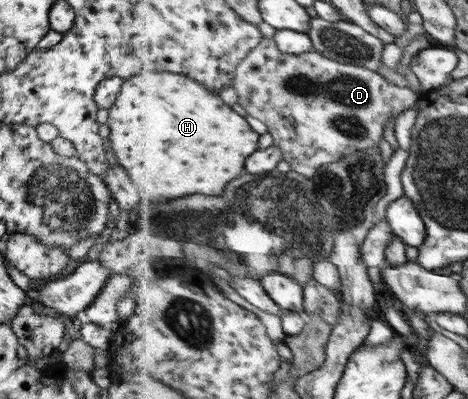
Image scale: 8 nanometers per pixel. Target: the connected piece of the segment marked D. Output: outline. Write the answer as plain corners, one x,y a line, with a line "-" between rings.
265,38
248,56
240,63
240,67
236,69
236,79
232,87
236,90
238,95
238,103
244,110
252,117
260,120
267,127
267,131
274,137
274,145
281,148
283,157
289,163
290,169
297,173
303,174
310,180
316,177
318,169
323,165
339,161
348,155
360,153
361,150
367,150
369,147
379,147
383,141
383,133
385,133
385,125
396,119
406,109
413,107
418,103
420,95
410,88
398,87
393,83
389,83
383,75
379,75
376,71
371,71
366,67
360,65
351,65
346,63
339,63
339,61
327,57
325,54
317,51
303,53
301,55
283,53
274,38

